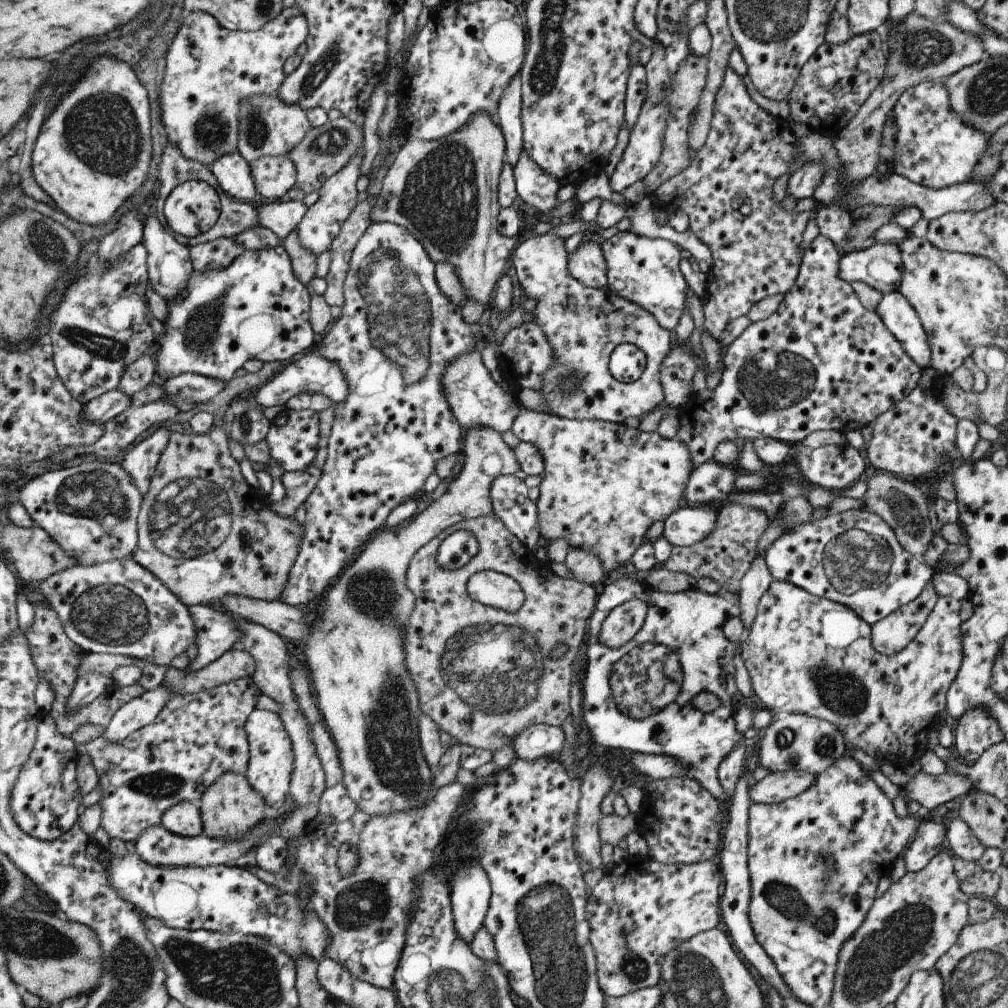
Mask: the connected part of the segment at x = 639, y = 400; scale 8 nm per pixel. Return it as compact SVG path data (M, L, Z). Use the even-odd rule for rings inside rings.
M545 233L542 235L531 236L524 242L521 242L514 248L512 253L513 270L515 270L521 290L527 298L536 301L535 307L531 310L532 322L541 328L541 332L545 335L545 340L551 346L553 352L552 366L547 370L543 370L541 374L541 382L539 382L539 392L544 399L544 407L542 413L548 411L547 414L562 419L593 419L609 423L623 423L628 417L640 419L643 415L647 415L655 406L663 405L663 390L659 385L659 364L661 360L667 356L669 352L669 330L661 328L655 318L643 310L641 306L627 302L619 296L615 296L613 292L609 292L607 286L603 288L587 288L583 284L579 284L566 269L566 250L564 239L558 238L553 234ZM621 343L631 343L638 346L645 354L646 363L641 376L633 382L621 383L617 382L611 374L607 361L609 354L613 349ZM571 373L580 374L581 382L571 386L571 388L561 388L561 382L565 380L573 380Z

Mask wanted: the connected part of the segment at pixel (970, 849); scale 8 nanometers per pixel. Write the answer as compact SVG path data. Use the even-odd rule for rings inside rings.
M957 816L953 818L953 820L950 820L945 826L944 840L947 840L948 850L953 852L953 857L959 857L961 860L965 860L965 862L977 862L986 848L975 838L975 835L965 822Z

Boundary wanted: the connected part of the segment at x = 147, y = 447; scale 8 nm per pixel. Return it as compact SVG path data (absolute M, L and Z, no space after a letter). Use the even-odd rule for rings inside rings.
M162 426L151 432L141 442L136 442L124 450L121 468L129 474L131 482L143 496L147 492L151 475L155 470L159 456L167 444L170 432Z

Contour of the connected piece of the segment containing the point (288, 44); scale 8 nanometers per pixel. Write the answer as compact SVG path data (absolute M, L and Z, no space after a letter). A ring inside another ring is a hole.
M295 6L284 8L263 24L259 30L243 32L227 30L205 12L190 11L177 29L165 53L163 80L158 86L159 108L161 108L162 136L177 148L183 158L189 158L209 168L219 156L236 150L237 114L239 102L253 94L274 94L284 77L283 63L307 38L305 17Z

